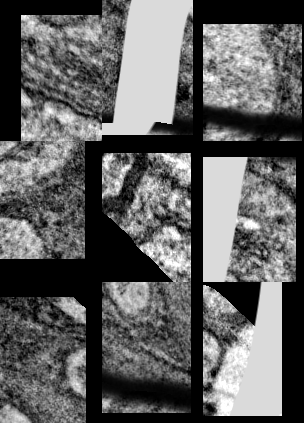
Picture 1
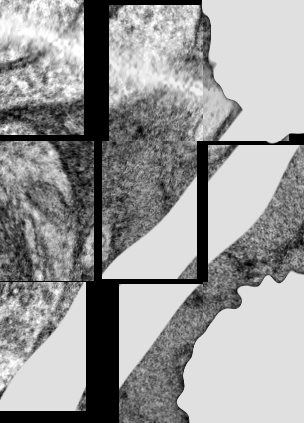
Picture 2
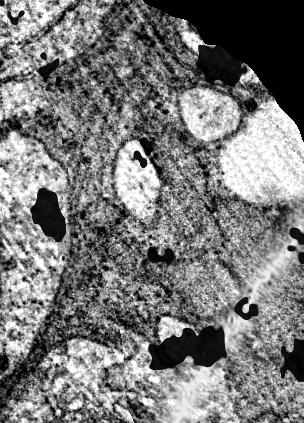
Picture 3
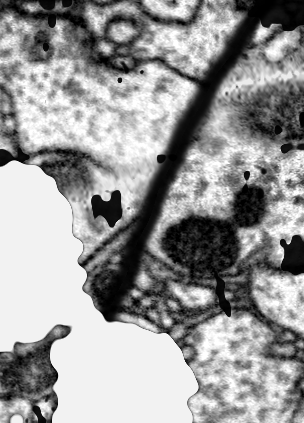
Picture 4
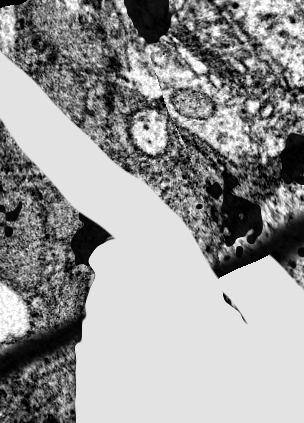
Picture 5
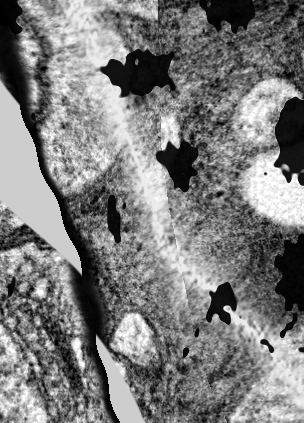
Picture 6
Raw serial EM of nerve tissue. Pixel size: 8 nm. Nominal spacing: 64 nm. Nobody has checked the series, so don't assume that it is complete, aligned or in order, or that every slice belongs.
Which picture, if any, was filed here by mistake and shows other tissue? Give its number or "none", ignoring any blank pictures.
4

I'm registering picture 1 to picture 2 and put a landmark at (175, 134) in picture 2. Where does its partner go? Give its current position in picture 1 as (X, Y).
(115, 341)

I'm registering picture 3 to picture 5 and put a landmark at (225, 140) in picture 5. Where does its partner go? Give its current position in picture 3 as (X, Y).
(90, 354)

